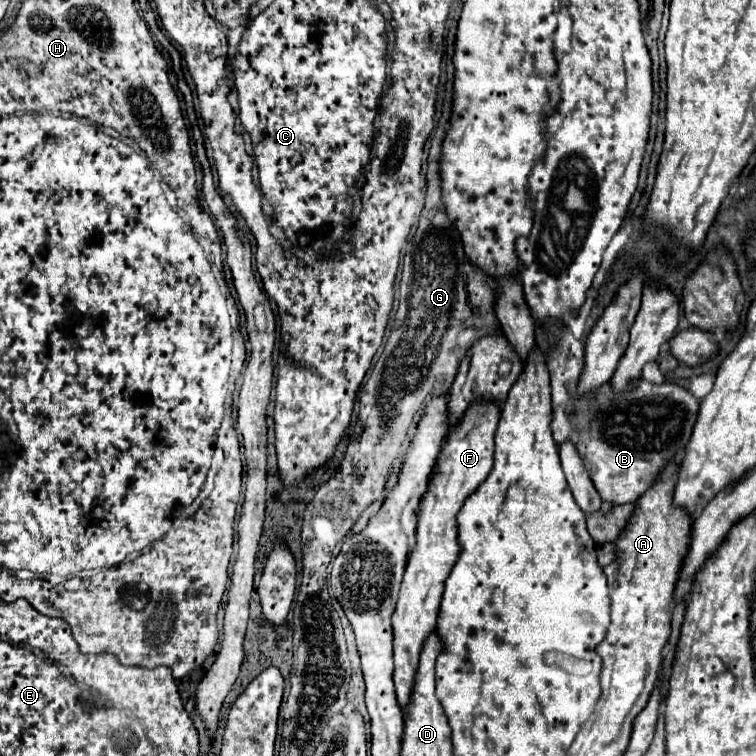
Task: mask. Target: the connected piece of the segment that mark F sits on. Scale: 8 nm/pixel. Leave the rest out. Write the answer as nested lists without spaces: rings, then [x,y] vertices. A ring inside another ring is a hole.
[[[481,403],[473,405],[465,419],[451,431],[445,449],[441,451],[439,471],[431,479],[427,493],[421,499],[419,523],[417,523],[417,545],[409,555],[409,563],[403,575],[401,593],[397,601],[397,609],[393,613],[393,659],[395,659],[395,693],[401,709],[407,709],[411,699],[411,687],[417,675],[419,657],[423,651],[425,635],[435,631],[439,601],[443,593],[443,583],[455,565],[459,555],[457,543],[457,513],[465,505],[467,497],[477,491],[477,487],[485,481],[493,467],[493,435],[499,421],[499,405]]]

